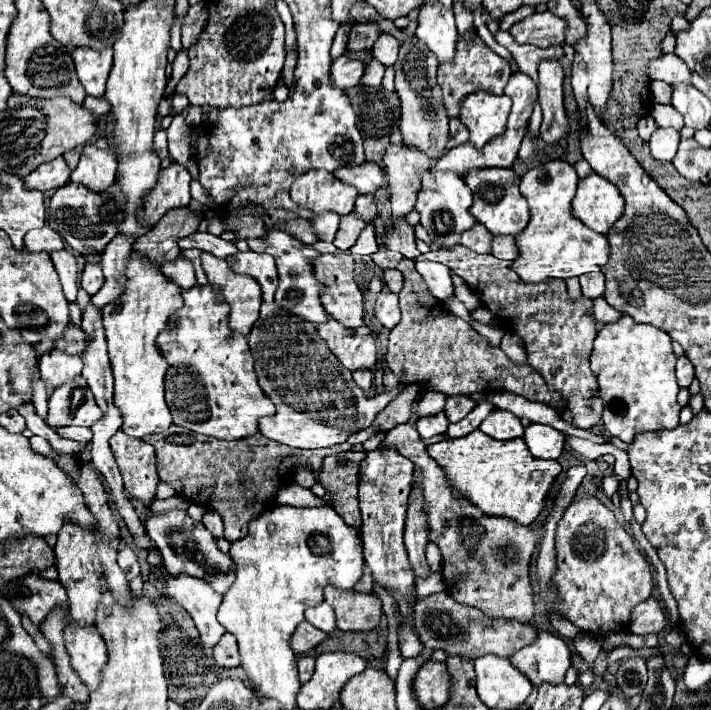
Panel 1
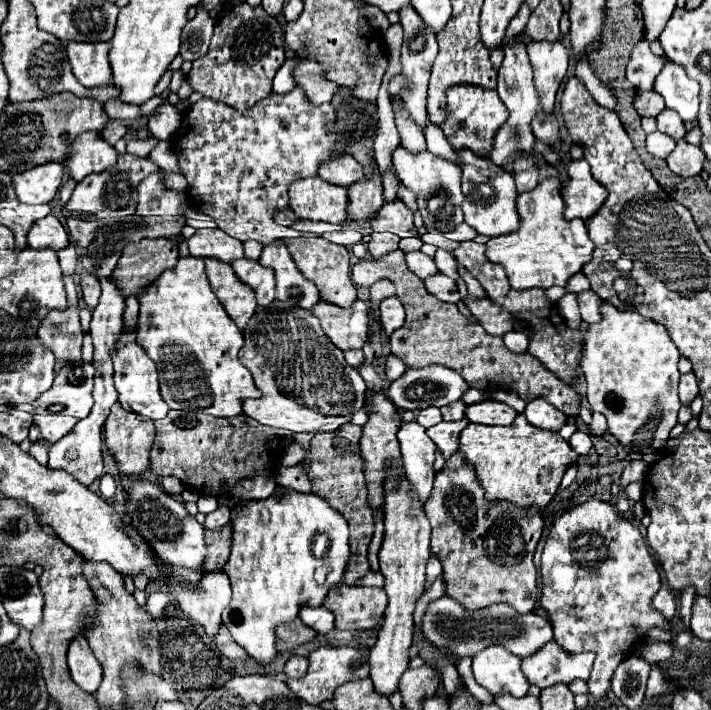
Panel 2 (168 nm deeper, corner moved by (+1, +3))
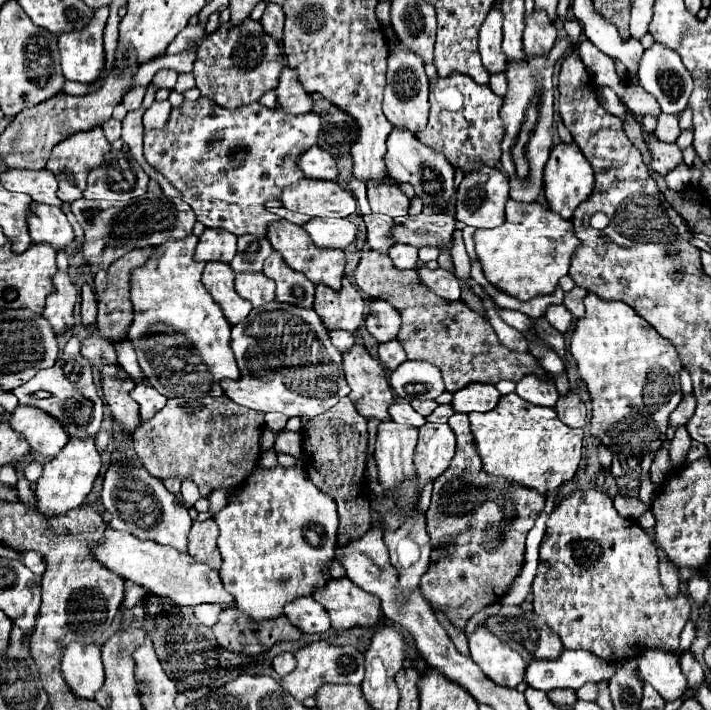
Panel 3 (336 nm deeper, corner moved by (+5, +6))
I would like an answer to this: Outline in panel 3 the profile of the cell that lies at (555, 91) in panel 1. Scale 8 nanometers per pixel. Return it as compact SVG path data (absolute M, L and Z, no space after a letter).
M533 11L533 15L525 19L523 49L527 55L549 55L555 37L555 27L543 11Z

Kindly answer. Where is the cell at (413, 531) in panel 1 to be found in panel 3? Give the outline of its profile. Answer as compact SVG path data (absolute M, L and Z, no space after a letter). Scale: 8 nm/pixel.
M395 403L389 413L391 413L391 419L395 423L401 423L401 425L409 425L409 427L417 427L419 429L419 427L423 427L427 423L425 417L415 413L409 403Z

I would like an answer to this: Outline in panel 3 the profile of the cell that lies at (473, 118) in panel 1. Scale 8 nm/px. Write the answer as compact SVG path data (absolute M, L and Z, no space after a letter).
M453 73L445 79L435 79L429 91L429 123L417 135L421 143L431 147L433 151L445 155L453 167L461 167L465 173L473 171L473 167L485 163L495 167L501 157L499 139L501 139L501 119L499 109L503 97L495 95L489 85L477 85L471 77L463 73Z

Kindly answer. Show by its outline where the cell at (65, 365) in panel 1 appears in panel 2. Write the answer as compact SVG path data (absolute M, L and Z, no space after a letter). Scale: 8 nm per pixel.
M79 308L53 310L39 326L39 340L55 354L55 358L81 360L83 330L79 324Z

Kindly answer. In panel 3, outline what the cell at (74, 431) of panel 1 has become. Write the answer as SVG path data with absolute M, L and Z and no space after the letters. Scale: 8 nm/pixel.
M19 405L13 411L11 423L13 423L13 429L25 435L31 449L43 453L47 459L57 455L57 451L61 451L61 447L65 447L65 443L69 441L65 427L49 413L37 407Z

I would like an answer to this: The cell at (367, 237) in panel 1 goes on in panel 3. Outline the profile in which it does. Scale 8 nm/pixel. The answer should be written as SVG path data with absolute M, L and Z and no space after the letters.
M311 219L303 229L319 247L347 249L357 239L357 227L349 219Z

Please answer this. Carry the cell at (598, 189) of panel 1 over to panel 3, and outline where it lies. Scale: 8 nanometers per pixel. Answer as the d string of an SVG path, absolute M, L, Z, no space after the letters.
M559 143L551 149L551 157L545 165L545 195L547 195L547 203L549 203L551 211L559 213L563 219L571 219L577 205L591 197L593 183L595 183L593 169L575 143L573 145Z

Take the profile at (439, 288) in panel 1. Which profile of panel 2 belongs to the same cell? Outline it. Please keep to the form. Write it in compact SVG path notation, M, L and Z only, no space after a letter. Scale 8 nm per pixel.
M407 252L407 254L405 254L405 262L407 262L407 268L409 268L415 276L419 276L421 280L425 280L427 276L439 272L437 266L435 266L435 262L433 262L433 258L425 256L423 252Z

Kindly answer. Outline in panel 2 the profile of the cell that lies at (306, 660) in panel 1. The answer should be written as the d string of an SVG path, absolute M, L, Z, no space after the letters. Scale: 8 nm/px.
M291 656L287 660L287 664L285 664L285 674L289 678L301 678L307 672L307 666L309 666L307 658L303 658L303 656Z

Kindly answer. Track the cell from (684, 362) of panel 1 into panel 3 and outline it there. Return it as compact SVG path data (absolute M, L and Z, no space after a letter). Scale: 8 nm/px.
M687 393L687 395L683 395L679 407L677 407L677 409L673 411L673 415L669 417L669 425L671 425L671 427L685 425L685 423L691 419L693 411L695 411L695 395L693 395L693 393Z

